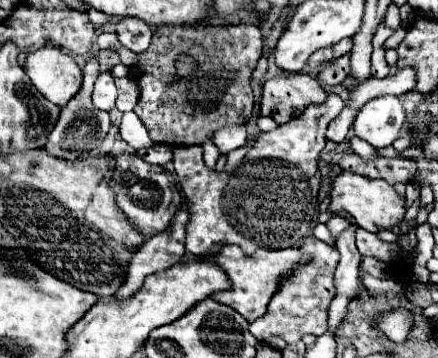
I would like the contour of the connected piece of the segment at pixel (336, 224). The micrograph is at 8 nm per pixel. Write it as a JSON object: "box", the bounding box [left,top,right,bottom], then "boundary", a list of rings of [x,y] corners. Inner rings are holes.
{"box":[327,215,351,239],"boundary":[[[333,215],[329,221],[327,221],[327,229],[329,229],[329,233],[337,239],[339,235],[341,235],[341,231],[345,231],[347,227],[349,227],[351,223],[345,219],[345,217],[341,217],[341,215]]]}

